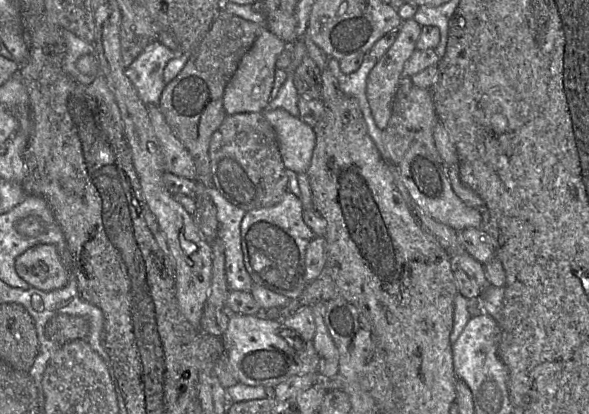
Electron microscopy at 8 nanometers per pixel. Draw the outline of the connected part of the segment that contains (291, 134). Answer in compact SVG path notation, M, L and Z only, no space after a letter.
M282 108L265 112L264 117L274 128L285 167L307 174L316 144L313 128Z

